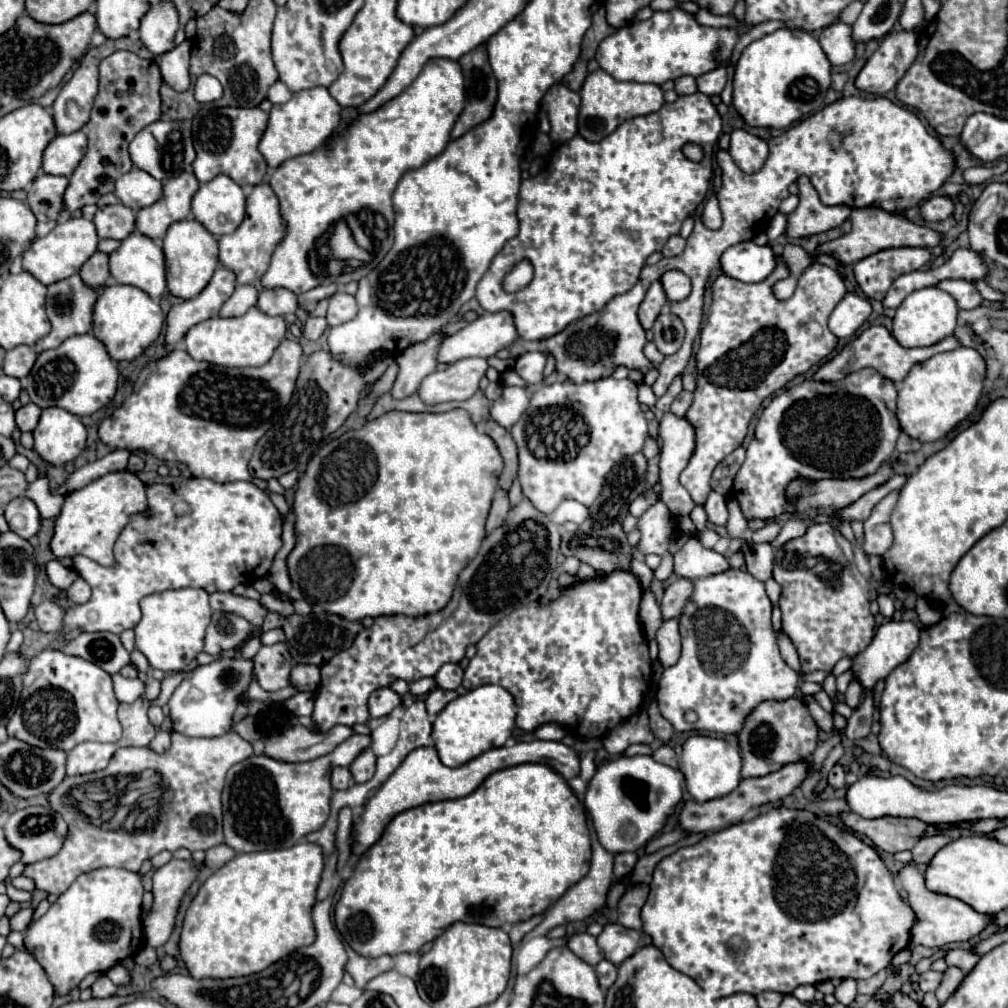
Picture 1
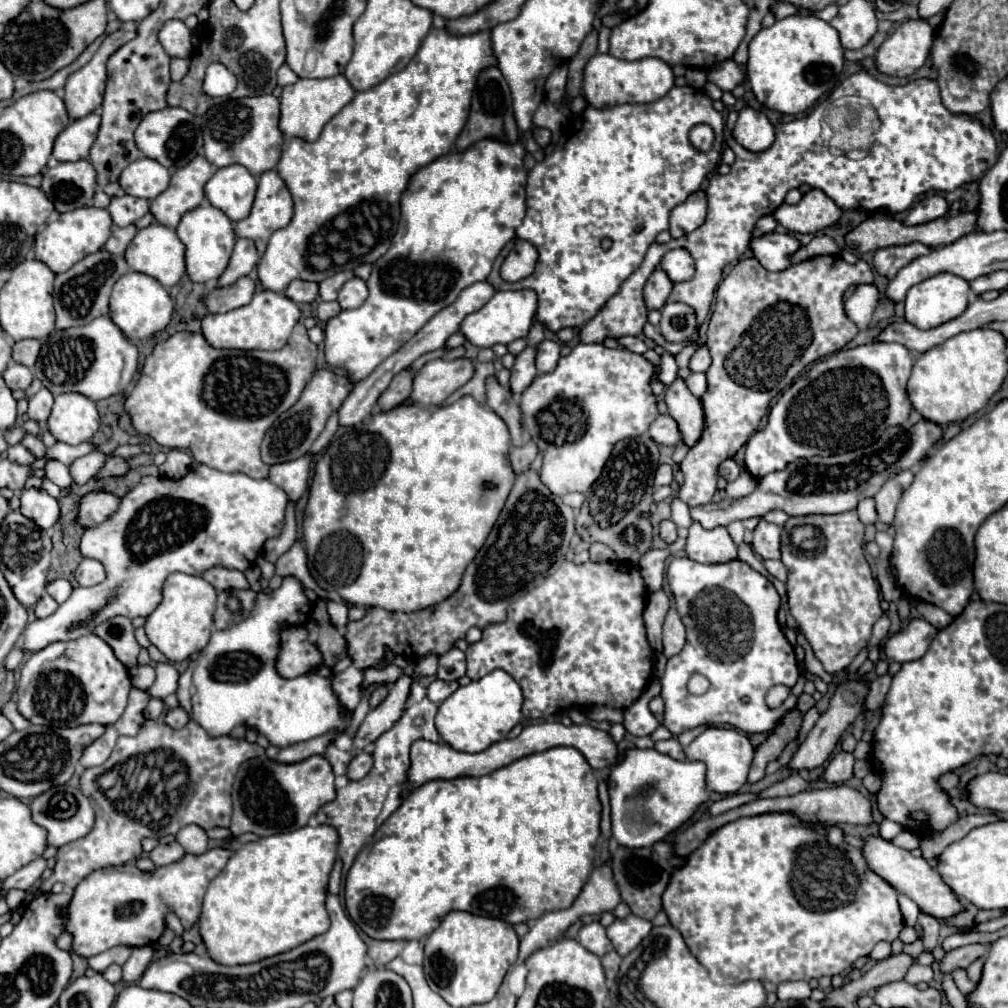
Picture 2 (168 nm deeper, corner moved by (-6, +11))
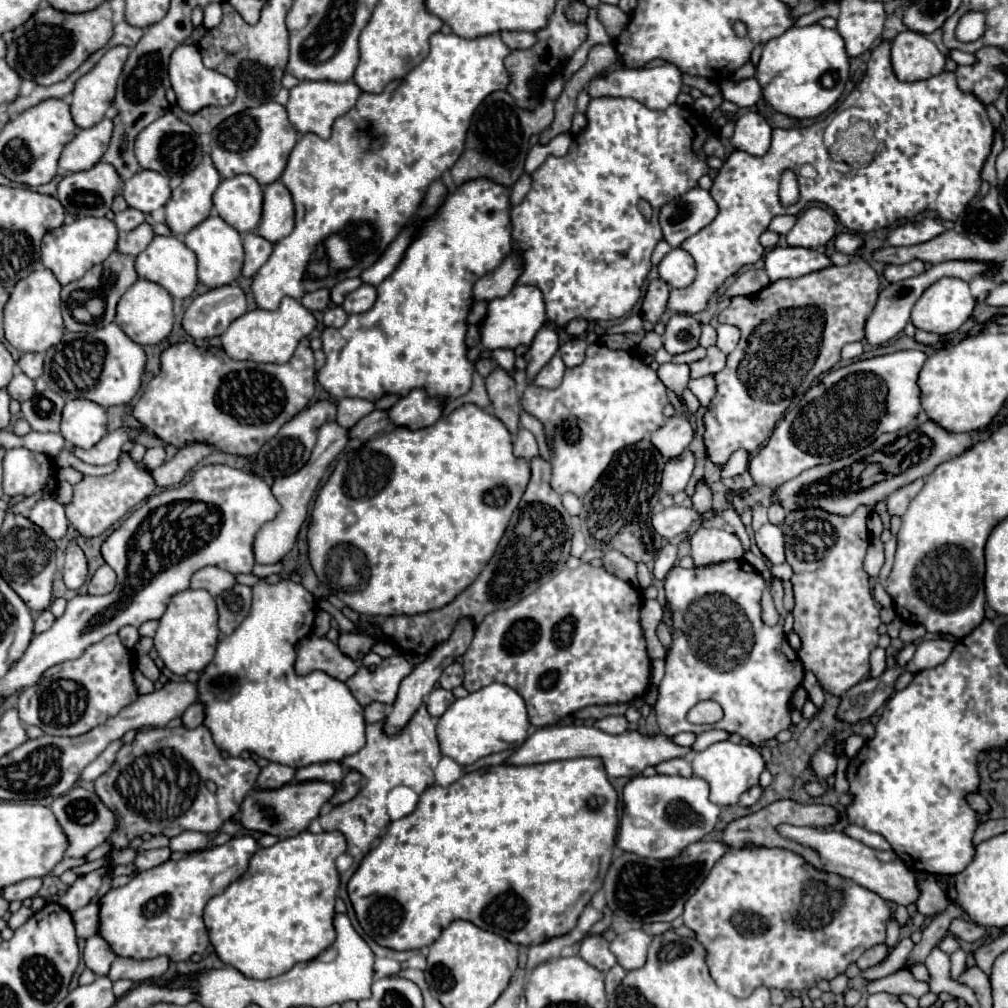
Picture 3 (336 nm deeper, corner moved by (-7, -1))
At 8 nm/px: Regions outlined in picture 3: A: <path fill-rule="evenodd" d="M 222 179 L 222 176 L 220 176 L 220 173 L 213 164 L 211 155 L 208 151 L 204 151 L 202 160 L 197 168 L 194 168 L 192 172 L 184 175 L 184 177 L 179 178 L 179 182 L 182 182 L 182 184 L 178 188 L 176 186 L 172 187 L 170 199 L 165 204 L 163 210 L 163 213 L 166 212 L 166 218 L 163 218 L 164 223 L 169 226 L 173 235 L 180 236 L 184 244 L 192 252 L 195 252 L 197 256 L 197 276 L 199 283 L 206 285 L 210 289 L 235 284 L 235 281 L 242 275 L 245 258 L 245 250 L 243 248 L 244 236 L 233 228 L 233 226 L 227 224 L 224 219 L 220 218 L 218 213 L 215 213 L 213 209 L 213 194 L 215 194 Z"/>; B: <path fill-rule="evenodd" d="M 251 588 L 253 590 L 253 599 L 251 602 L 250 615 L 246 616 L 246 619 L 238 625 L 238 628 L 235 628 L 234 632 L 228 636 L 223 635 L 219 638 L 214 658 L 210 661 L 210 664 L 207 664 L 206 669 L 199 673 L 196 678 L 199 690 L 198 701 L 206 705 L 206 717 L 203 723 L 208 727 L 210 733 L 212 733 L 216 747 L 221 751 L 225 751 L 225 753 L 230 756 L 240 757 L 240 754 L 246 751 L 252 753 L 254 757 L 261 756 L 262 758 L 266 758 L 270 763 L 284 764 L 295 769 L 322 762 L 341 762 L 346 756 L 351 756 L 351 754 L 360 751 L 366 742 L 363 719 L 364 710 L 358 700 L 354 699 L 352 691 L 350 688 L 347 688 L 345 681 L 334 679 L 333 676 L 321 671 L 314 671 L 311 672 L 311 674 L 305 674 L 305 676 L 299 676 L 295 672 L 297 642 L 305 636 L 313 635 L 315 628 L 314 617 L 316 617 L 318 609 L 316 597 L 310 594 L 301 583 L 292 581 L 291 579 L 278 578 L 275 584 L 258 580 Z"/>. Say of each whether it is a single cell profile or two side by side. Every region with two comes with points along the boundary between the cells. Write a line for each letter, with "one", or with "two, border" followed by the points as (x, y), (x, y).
A: two, border (213, 212), (197, 224), (181, 237)
B: one

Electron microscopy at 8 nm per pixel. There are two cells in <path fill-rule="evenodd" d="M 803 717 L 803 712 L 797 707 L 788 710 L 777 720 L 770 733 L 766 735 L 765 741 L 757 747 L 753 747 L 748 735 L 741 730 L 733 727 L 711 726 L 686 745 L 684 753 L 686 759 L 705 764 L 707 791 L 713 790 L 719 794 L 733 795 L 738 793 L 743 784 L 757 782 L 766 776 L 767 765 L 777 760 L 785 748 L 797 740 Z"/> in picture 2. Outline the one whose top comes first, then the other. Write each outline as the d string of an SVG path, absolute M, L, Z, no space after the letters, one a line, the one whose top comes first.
M794 707L783 714L775 723L765 741L754 747L754 758L748 773L748 782L754 783L766 776L767 765L783 754L791 742L797 740L803 722L803 712Z
M711 726L686 745L684 753L686 759L705 764L707 791L713 790L719 794L733 795L748 782L748 773L754 758L754 747L748 735L741 730L733 727Z

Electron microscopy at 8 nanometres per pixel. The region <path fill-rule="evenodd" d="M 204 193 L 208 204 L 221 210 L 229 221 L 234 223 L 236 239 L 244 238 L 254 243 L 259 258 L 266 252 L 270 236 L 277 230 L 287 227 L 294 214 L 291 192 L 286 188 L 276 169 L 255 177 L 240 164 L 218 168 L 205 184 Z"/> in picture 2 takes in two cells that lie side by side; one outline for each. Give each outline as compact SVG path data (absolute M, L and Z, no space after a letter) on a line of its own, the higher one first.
M233 164L218 168L204 186L205 200L221 210L231 223L251 213L258 179L245 166Z
M276 169L260 174L257 179L256 196L251 207L251 213L244 220L234 222L234 231L236 239L244 238L254 243L260 258L266 252L270 236L277 230L287 227L289 221L291 221L294 214L294 200L291 192L286 188L284 180L277 174Z

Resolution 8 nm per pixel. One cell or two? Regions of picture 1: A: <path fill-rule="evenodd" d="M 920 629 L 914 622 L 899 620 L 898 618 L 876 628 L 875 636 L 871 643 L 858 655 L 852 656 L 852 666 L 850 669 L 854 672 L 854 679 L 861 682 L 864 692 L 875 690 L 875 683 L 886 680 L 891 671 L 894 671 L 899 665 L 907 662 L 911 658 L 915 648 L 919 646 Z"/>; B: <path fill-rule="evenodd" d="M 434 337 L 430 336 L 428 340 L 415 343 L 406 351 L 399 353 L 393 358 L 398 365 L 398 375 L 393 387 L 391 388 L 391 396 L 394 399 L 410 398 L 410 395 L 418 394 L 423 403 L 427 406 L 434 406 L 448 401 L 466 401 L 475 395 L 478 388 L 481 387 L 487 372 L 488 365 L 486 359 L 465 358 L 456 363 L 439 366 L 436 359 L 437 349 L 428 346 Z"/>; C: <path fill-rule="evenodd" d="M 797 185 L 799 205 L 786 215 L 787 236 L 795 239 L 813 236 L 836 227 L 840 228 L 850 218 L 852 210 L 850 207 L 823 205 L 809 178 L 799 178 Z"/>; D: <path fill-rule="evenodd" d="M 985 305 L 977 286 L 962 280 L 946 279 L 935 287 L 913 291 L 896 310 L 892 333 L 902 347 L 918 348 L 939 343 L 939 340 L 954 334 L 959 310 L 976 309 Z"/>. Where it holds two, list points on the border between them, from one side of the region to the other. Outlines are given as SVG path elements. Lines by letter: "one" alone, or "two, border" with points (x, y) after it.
A: one
B: two, border (440, 366), (430, 372), (420, 382), (416, 393)
C: one
D: two, border (936, 286), (947, 292), (960, 309)

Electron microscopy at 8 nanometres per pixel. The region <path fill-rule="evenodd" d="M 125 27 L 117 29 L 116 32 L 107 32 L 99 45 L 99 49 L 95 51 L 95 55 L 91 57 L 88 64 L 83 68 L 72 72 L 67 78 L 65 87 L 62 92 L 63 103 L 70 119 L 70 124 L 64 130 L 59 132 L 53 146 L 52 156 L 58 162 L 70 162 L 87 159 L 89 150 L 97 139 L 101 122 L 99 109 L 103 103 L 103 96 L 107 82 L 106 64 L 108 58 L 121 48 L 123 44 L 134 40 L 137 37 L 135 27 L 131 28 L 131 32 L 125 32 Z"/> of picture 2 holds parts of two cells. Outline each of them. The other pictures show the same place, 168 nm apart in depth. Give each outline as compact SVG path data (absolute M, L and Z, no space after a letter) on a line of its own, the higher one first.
M125 27L117 29L116 32L113 33L107 32L101 45L99 45L99 49L95 51L95 55L91 57L88 64L85 64L83 68L80 68L80 70L77 70L76 72L72 72L72 74L68 76L62 92L62 99L63 103L65 103L70 121L83 118L84 116L91 114L91 112L99 111L103 103L107 82L106 64L108 58L114 54L117 49L121 48L123 44L134 40L134 38L137 37L135 27L131 28L131 32L125 32L124 28Z
M99 111L70 121L70 124L59 132L54 142L52 156L59 163L87 159L89 150L97 139L100 122Z

